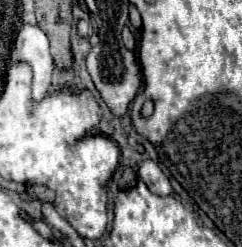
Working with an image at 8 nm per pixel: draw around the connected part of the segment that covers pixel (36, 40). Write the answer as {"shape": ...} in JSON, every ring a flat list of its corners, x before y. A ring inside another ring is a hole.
{"shape":[[24,26,18,32,16,50,18,58,22,62,28,62,34,70,34,82,32,82,34,98,36,100,44,98,44,94,52,86,52,68,54,68,48,36,38,26]]}

